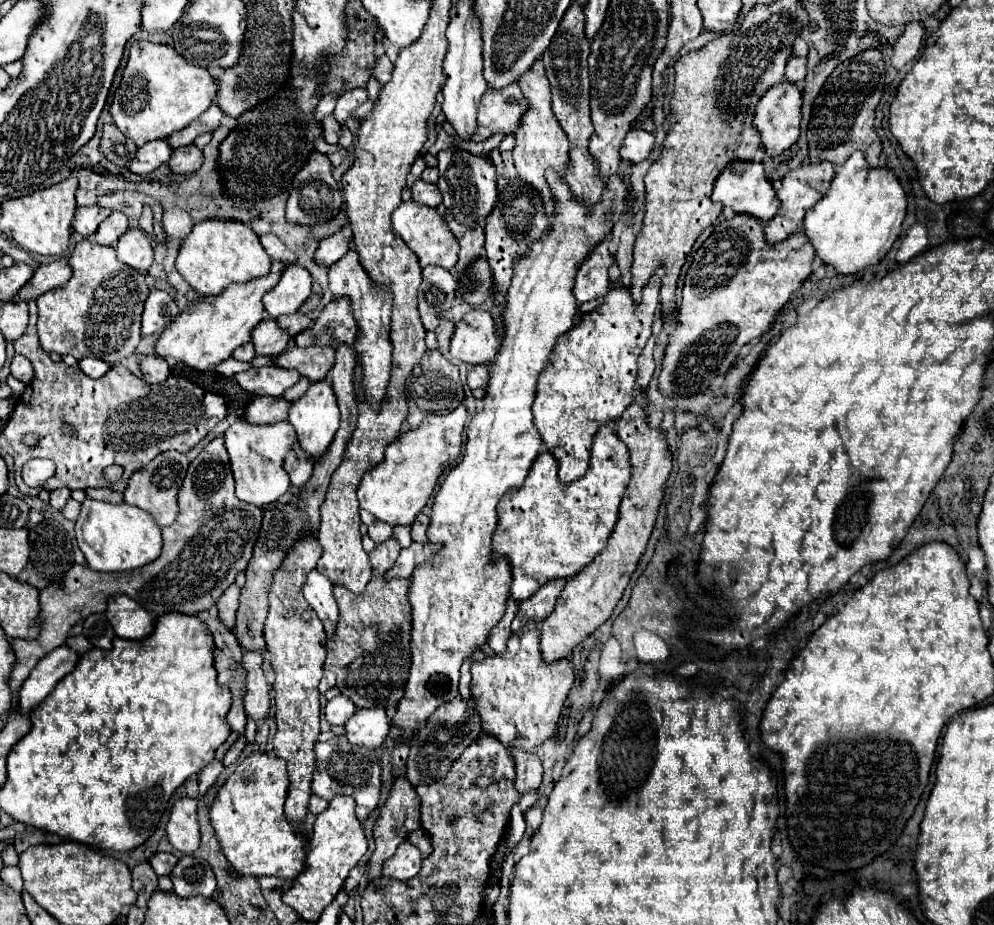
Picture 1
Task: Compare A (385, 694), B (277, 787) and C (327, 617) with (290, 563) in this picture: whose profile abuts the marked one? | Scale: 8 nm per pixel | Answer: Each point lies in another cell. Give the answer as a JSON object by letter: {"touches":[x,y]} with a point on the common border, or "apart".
{"A":{"touches":[325,651]},"B":{"touches":[286,795]},"C":{"touches":[311,606]}}

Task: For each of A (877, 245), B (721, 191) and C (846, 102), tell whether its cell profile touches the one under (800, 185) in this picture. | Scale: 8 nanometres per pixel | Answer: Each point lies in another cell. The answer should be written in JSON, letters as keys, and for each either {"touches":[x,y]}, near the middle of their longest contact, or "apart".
{"A":{"touches":[818,201]},"B":{"touches":[777,210]},"C":{"touches":[822,162]}}

